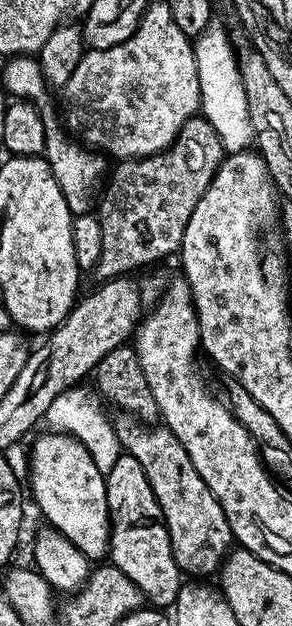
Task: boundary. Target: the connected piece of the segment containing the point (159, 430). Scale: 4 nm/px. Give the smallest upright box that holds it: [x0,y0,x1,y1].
[112,413,235,577]

